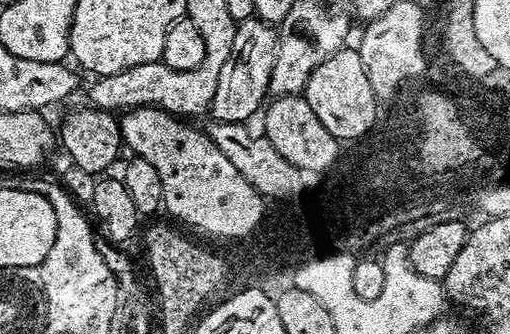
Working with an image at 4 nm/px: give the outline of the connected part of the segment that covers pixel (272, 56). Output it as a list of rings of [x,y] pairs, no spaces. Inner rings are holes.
[[[255,16],[237,24],[234,47],[230,47],[230,59],[226,59],[222,75],[218,75],[218,91],[212,100],[210,113],[215,120],[248,123],[256,112],[256,116],[261,112],[264,97],[269,96],[268,84],[276,63],[277,46],[278,33],[269,22]]]

